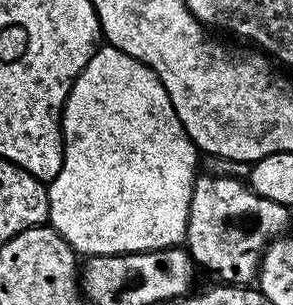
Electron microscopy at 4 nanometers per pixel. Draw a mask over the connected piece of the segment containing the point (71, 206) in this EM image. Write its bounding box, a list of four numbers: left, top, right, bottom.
[48,45,200,256]

